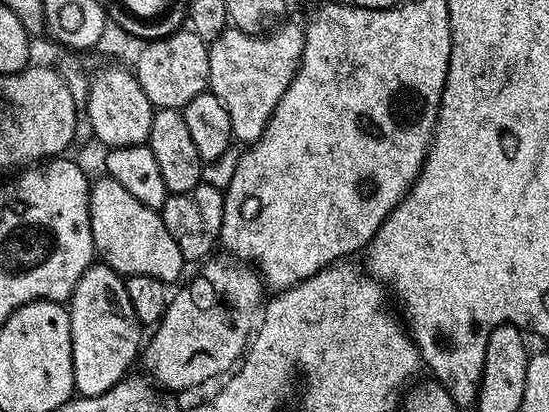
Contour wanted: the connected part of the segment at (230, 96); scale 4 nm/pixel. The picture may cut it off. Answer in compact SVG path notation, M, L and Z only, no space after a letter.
M228 28L211 43L208 51L210 93L218 96L226 112L230 112L232 137L237 143L256 144L263 139L268 121L276 113L278 104L296 76L297 55L280 54L275 40L270 37L272 36L246 34L240 29Z

